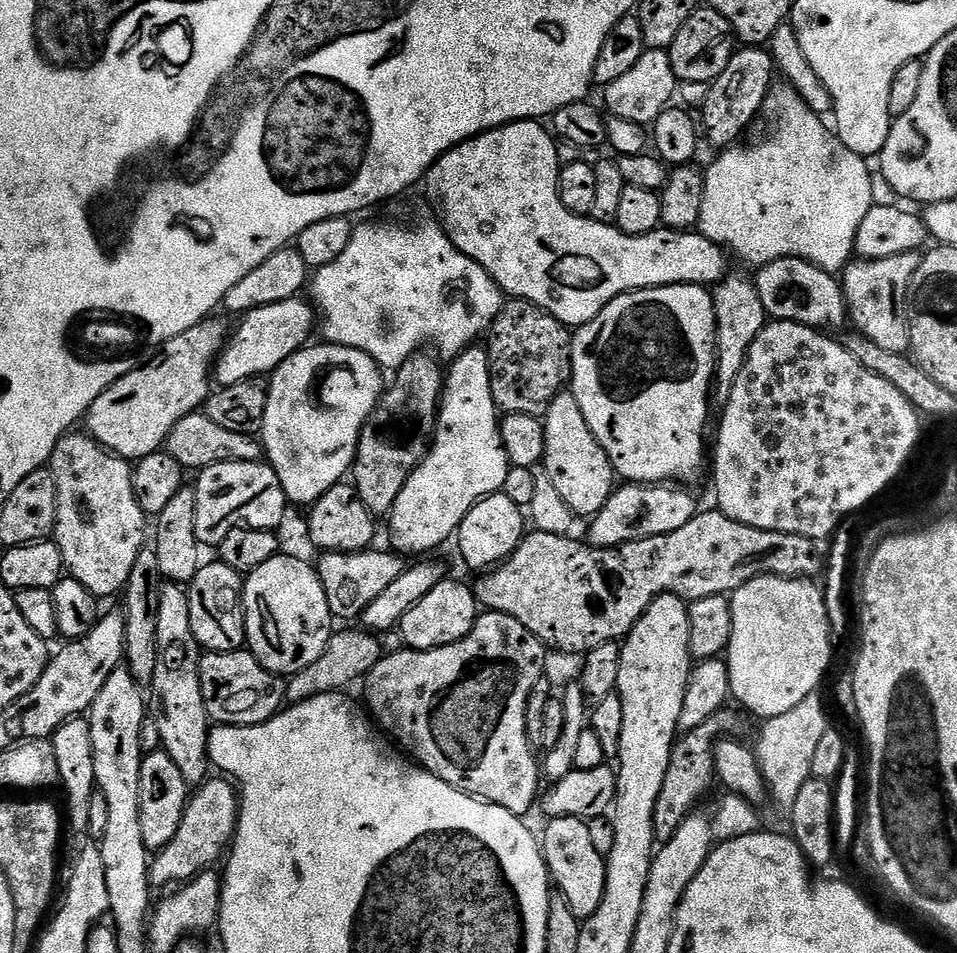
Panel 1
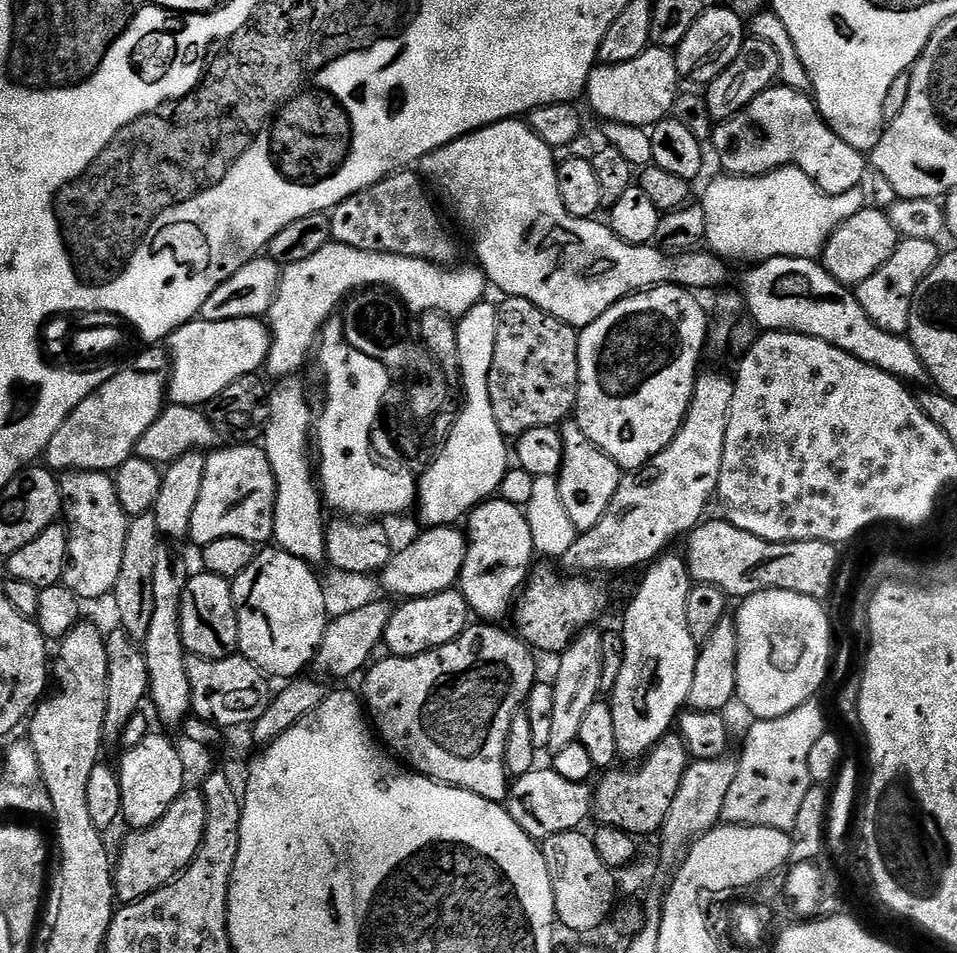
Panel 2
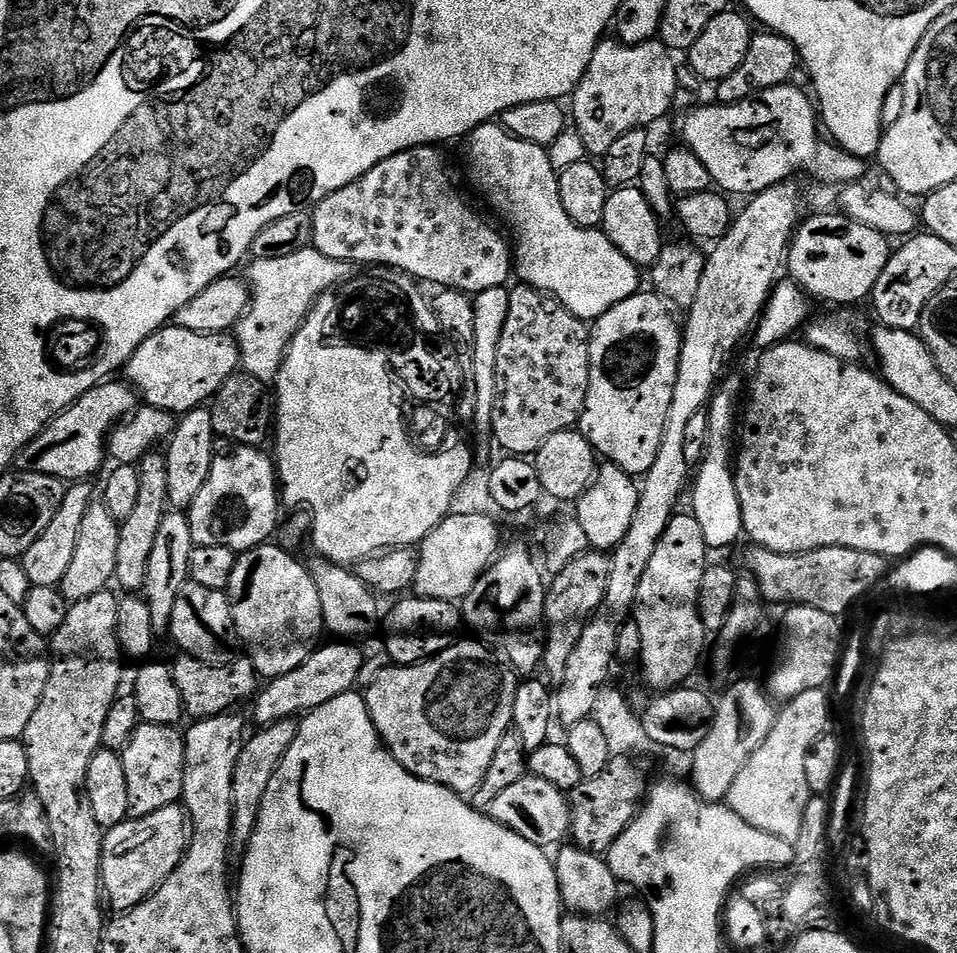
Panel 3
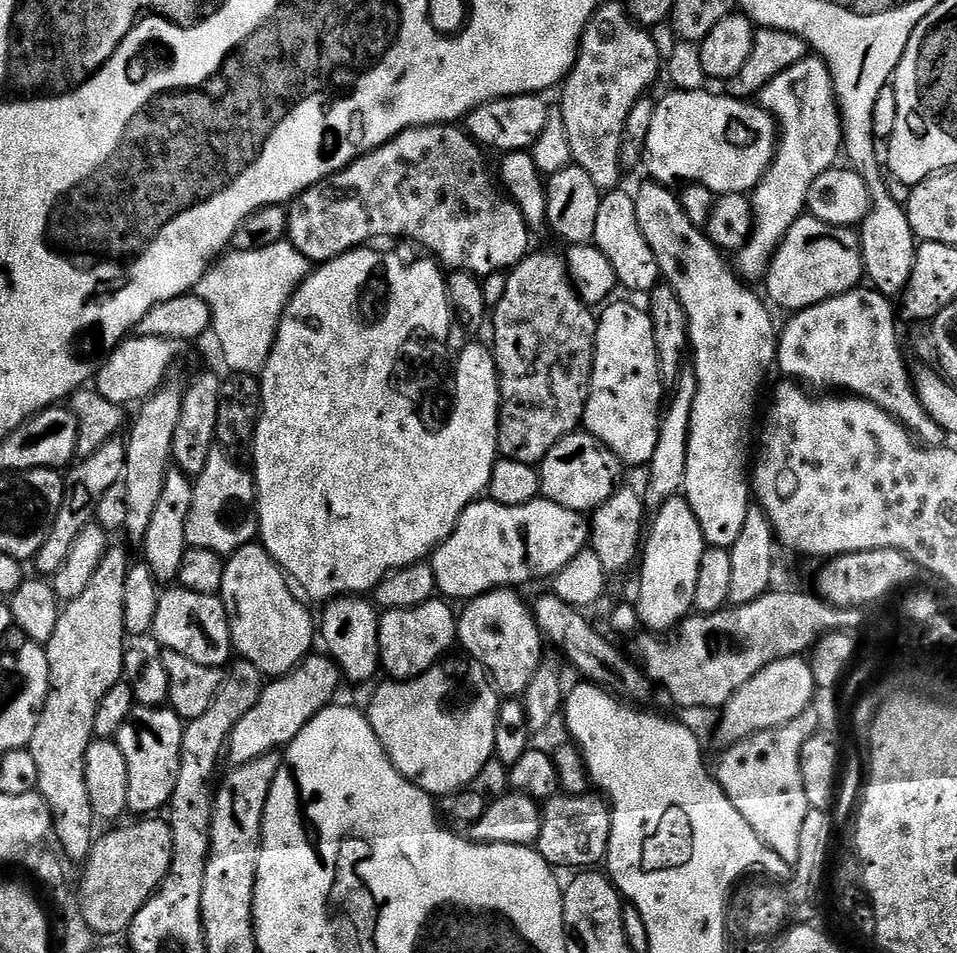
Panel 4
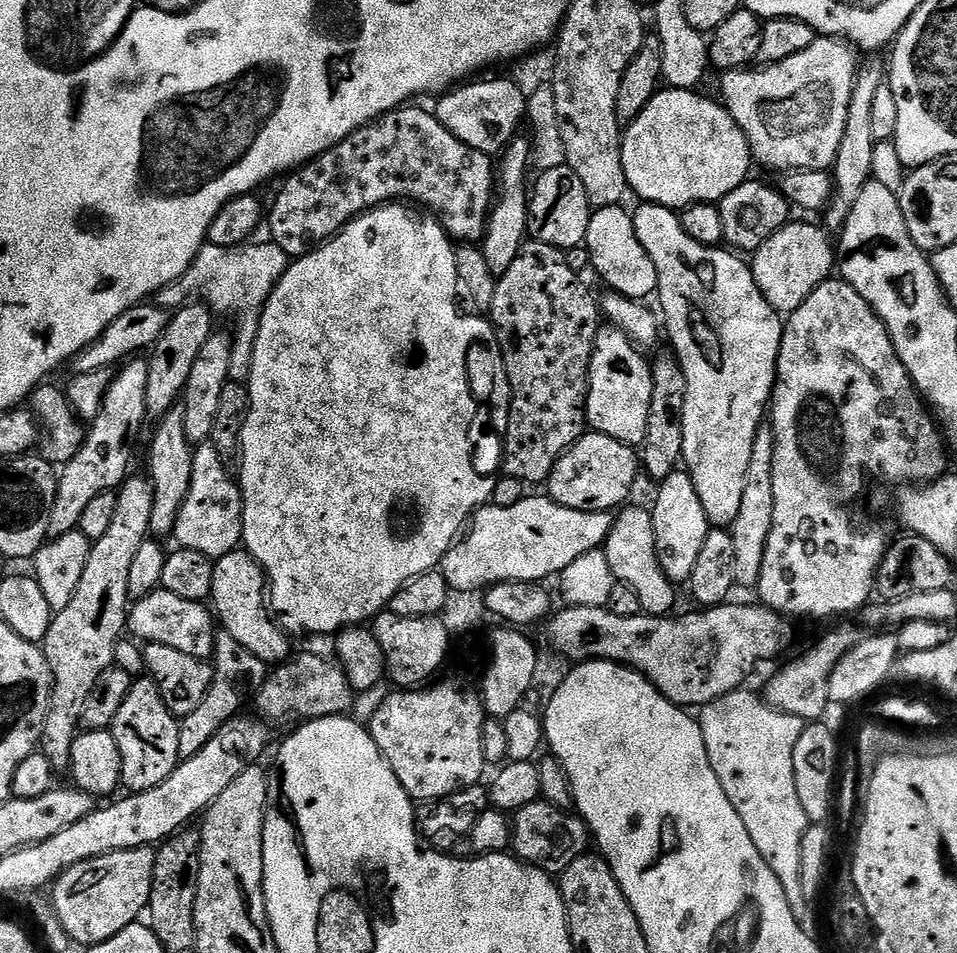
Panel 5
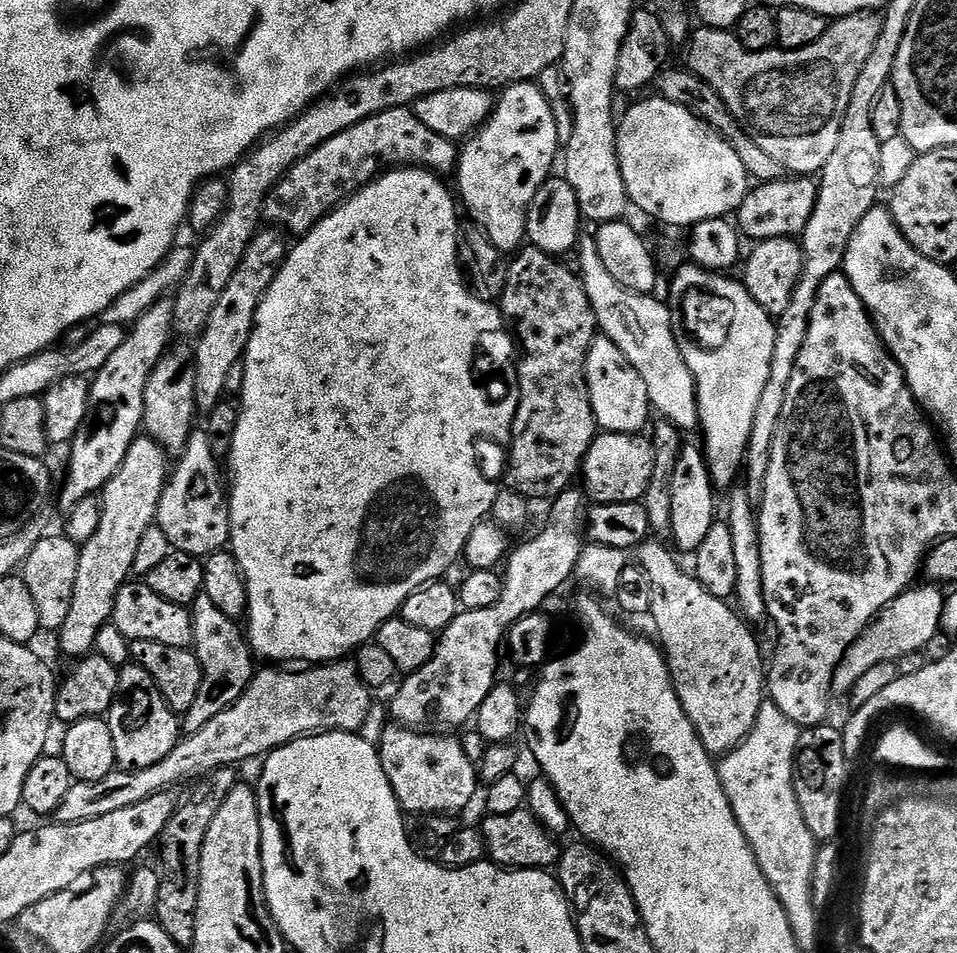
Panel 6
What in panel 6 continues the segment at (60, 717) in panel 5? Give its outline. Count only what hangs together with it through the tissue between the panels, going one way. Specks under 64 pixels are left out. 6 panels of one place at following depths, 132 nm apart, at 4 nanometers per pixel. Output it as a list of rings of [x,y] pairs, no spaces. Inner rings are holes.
[[[147,434],[137,436],[126,453],[126,462],[122,462],[118,474],[114,474],[104,491],[99,493],[102,523],[98,526],[98,534],[94,534],[94,538],[90,538],[90,542],[80,549],[78,579],[74,582],[70,615],[58,633],[60,648],[66,655],[83,658],[95,649],[99,631],[111,621],[118,590],[129,583],[133,575],[134,557],[142,534],[146,534],[148,527],[156,523],[156,507],[169,479],[168,453]]]

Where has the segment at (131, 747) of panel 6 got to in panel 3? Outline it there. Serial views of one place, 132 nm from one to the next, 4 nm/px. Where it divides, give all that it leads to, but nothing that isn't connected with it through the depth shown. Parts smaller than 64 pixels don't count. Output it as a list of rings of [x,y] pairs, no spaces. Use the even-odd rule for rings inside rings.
[[[141,723],[122,753],[126,766],[126,790],[130,790],[129,817],[146,818],[162,806],[180,800],[184,777],[184,738],[181,729],[170,725]]]

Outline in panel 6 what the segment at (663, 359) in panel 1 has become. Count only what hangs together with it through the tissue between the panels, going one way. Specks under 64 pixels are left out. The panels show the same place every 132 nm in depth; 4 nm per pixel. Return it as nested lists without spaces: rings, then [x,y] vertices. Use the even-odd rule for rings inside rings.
[[[597,335],[588,351],[586,370],[588,393],[597,425],[606,432],[643,433],[650,424],[646,382],[642,382],[638,370],[634,370],[634,366],[626,362],[626,354],[622,354],[622,350],[618,350],[618,346],[614,346],[614,342],[610,342],[608,336]]]

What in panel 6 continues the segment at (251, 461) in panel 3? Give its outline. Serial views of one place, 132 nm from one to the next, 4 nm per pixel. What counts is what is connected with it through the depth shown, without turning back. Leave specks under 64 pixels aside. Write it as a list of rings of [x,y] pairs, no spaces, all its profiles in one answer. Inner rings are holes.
[[[193,431],[186,450],[175,461],[170,479],[156,507],[156,523],[162,534],[170,538],[173,549],[191,556],[207,558],[227,549],[230,544],[229,497],[220,485],[221,465],[210,450],[207,431]]]

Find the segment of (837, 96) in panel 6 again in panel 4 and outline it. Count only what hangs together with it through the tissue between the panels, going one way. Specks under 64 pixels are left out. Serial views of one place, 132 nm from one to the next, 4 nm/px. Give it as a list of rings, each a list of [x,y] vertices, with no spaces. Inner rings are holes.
[[[809,58],[790,66],[790,70],[782,70],[774,82],[761,90],[758,104],[776,120],[779,144],[765,176],[750,192],[756,222],[746,246],[742,246],[734,256],[735,271],[745,282],[763,281],[767,277],[768,267],[782,238],[786,238],[790,226],[805,215],[814,178],[837,167],[839,160],[836,159],[841,159],[844,139],[832,75],[819,58]]]

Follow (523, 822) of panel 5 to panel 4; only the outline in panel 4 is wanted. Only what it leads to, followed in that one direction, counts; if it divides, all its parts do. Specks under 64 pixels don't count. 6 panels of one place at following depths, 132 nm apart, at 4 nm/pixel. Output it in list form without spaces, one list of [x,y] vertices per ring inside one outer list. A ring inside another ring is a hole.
[[[557,794],[543,801],[540,814],[540,833],[535,849],[553,869],[592,870],[605,863],[610,842],[612,809],[609,801],[600,794],[566,796]]]

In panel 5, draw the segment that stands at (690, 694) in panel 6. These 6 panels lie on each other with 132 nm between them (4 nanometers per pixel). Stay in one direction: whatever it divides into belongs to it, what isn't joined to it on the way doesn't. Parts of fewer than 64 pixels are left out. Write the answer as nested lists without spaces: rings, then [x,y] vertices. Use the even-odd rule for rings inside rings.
[[[624,506],[615,513],[612,521],[610,534],[602,545],[602,550],[606,554],[606,562],[610,562],[610,570],[614,578],[621,584],[630,586],[634,594],[638,594],[638,602],[641,609],[649,616],[666,616],[673,611],[676,604],[677,585],[666,578],[662,566],[658,562],[656,553],[656,543],[654,542],[654,518],[651,511],[645,508],[632,508],[633,506]]]

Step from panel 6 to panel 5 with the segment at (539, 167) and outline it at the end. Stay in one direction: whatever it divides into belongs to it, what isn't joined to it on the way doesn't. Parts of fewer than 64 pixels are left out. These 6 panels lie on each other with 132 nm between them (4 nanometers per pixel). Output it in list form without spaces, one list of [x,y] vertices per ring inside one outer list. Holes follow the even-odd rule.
[[[517,138],[508,145],[502,156],[504,161],[501,164],[499,161],[498,164],[498,199],[488,213],[488,228],[484,231],[482,241],[486,263],[497,277],[506,274],[506,270],[510,270],[514,258],[518,258],[528,236],[528,197],[530,195],[528,170],[530,171],[531,155],[531,143],[527,139]]]

